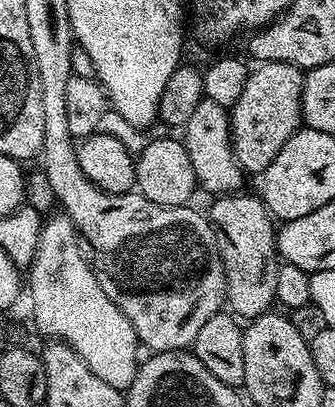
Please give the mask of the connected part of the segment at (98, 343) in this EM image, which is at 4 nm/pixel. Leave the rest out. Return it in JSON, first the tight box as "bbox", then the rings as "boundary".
{"bbox":[28,214,140,389],"boundary":[[[55,214],[43,222],[38,252],[28,268],[28,295],[30,291],[34,323],[47,335],[47,340],[67,343],[76,349],[84,365],[100,381],[129,389],[140,366],[138,334],[132,329],[132,321],[104,293],[95,268],[86,264],[81,250],[78,230],[65,214]]]}

